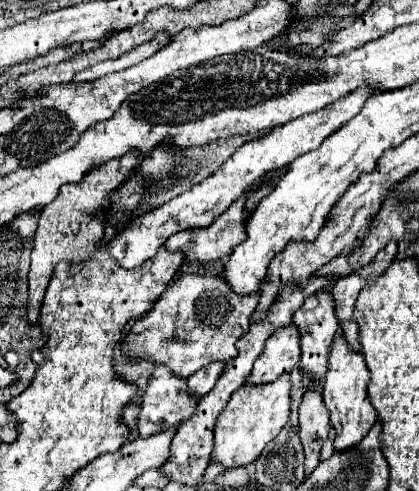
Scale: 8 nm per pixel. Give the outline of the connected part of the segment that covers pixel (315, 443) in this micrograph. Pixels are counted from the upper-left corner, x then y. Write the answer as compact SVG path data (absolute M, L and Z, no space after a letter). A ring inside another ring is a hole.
M311 384L303 394L299 406L299 438L305 450L305 472L311 474L319 464L321 444L327 440L331 430L329 410L321 400L321 386Z

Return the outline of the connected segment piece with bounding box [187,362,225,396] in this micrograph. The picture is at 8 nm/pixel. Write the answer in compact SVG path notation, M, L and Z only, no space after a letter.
M221 362L209 364L209 368L201 368L201 372L195 372L193 376L189 376L189 380L187 380L189 394L191 396L205 396L213 388L213 384L215 384L217 376L221 374L223 366L225 364L221 364Z

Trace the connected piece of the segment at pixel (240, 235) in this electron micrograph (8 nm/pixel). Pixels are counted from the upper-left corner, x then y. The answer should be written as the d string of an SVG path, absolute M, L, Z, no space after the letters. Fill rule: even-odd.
M241 196L241 200L233 202L229 206L229 210L225 210L211 226L205 228L193 228L193 232L177 232L177 236L171 236L165 242L165 248L169 252L183 252L185 262L213 262L219 260L223 256L229 256L233 252L233 248L237 244L241 244L241 240L245 240L245 224L247 218L243 214L243 204L245 204L245 196Z

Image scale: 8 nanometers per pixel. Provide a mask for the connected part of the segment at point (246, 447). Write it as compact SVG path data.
M283 374L271 384L261 386L241 386L225 406L225 410L219 414L215 428L213 428L213 452L211 462L223 464L227 470L237 466L249 466L253 464L263 448L281 432L281 428L289 420L289 374Z

